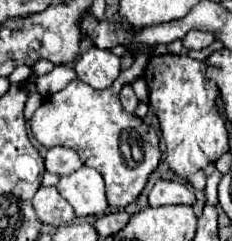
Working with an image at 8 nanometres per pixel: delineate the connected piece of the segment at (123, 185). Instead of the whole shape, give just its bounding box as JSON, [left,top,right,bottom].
[29,53,161,209]

